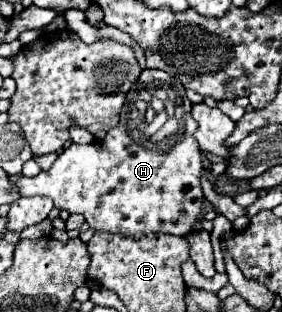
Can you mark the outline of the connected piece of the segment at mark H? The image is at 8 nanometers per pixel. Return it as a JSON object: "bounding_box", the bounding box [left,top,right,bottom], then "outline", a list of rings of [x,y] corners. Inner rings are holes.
{"bounding_box":[16,69,204,237],"outline":[[[144,69],[126,95],[120,123],[106,133],[104,141],[92,141],[88,145],[72,143],[58,155],[48,171],[40,171],[32,179],[22,177],[16,187],[24,197],[50,197],[54,207],[66,209],[70,213],[82,213],[86,223],[96,231],[120,233],[128,237],[138,233],[188,235],[194,231],[204,205],[200,187],[202,153],[194,139],[196,127],[198,125],[192,119],[192,103],[188,101],[182,83],[172,79],[166,71]]]}

